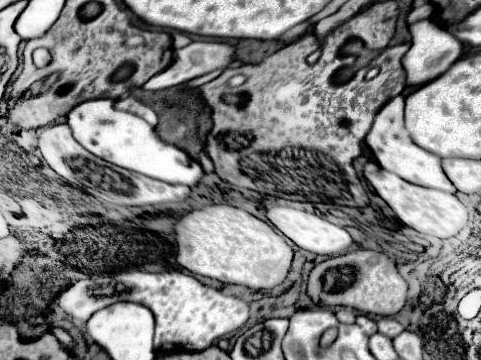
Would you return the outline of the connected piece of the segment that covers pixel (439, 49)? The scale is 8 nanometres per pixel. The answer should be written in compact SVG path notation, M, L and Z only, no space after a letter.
M430 19L410 23L408 31L412 35L412 47L402 59L402 65L408 75L408 85L424 85L436 77L440 77L462 55L462 41L458 37L454 37L452 33L448 33L446 29L438 27Z

